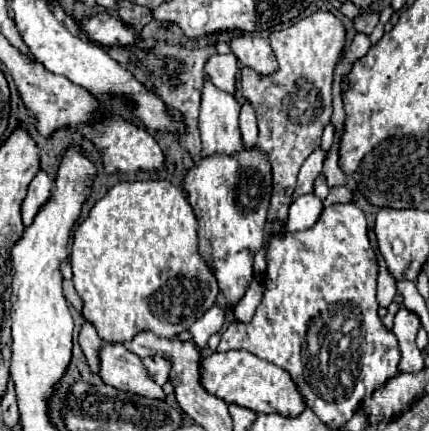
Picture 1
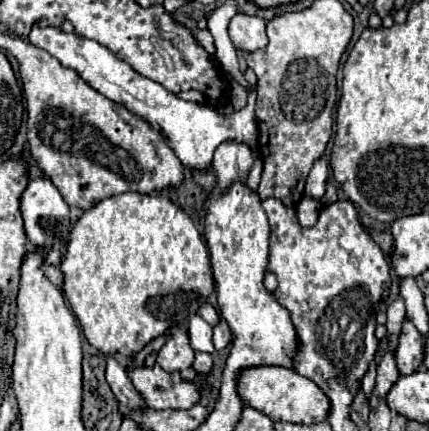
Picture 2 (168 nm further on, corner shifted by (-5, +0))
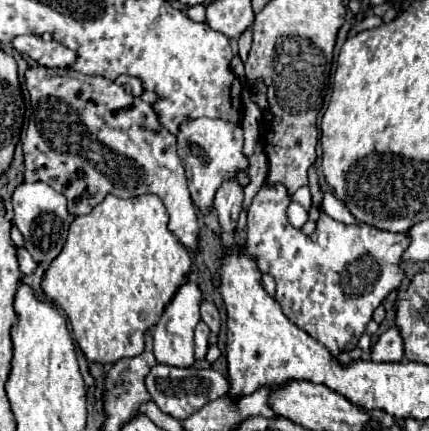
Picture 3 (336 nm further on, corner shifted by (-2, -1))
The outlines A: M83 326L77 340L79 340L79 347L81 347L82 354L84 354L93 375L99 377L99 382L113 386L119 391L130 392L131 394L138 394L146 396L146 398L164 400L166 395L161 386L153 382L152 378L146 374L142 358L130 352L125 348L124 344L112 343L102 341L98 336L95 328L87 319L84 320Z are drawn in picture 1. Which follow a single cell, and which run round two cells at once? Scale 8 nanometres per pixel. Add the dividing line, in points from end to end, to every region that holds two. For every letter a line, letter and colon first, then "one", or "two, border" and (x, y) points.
A: two, border (102, 341), (97, 351), (97, 370), (95, 374)

